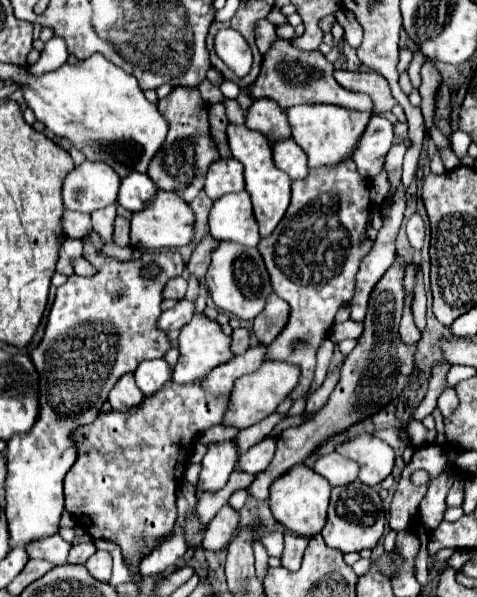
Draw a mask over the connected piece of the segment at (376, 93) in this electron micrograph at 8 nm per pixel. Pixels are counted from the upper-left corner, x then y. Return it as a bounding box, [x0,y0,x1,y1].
[334,71,396,113]

